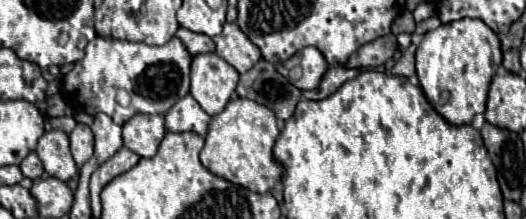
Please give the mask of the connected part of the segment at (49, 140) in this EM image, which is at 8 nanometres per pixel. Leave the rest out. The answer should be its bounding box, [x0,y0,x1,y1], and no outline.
[36,130,78,182]

